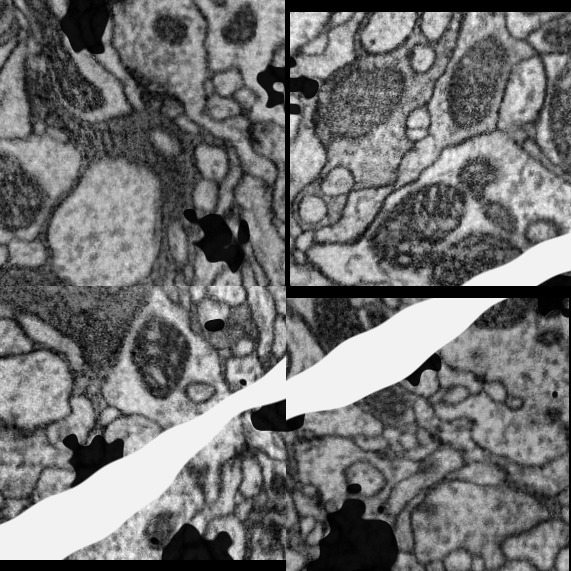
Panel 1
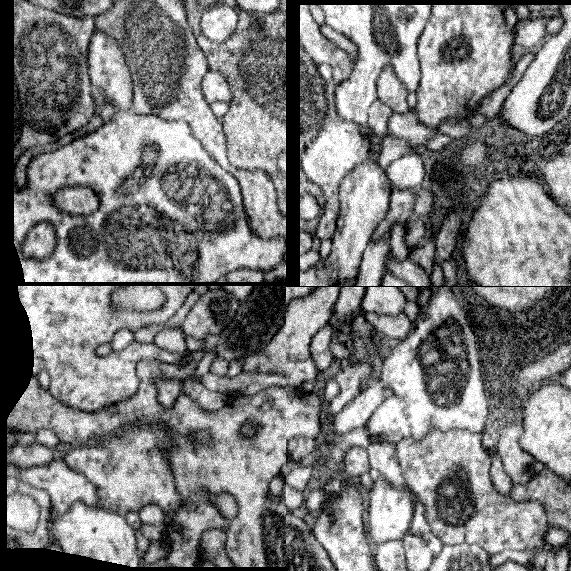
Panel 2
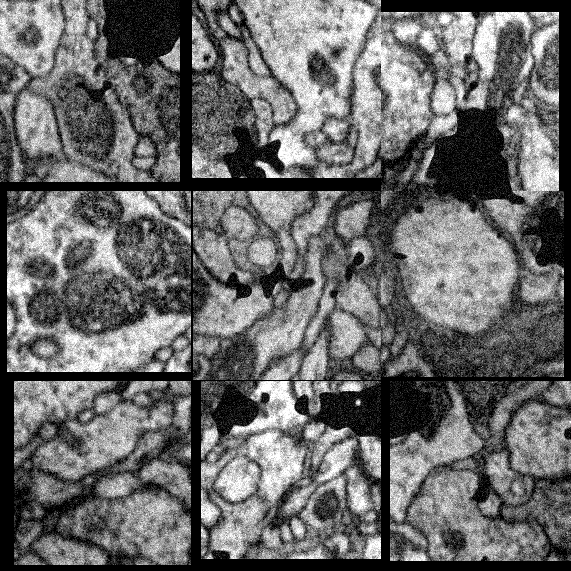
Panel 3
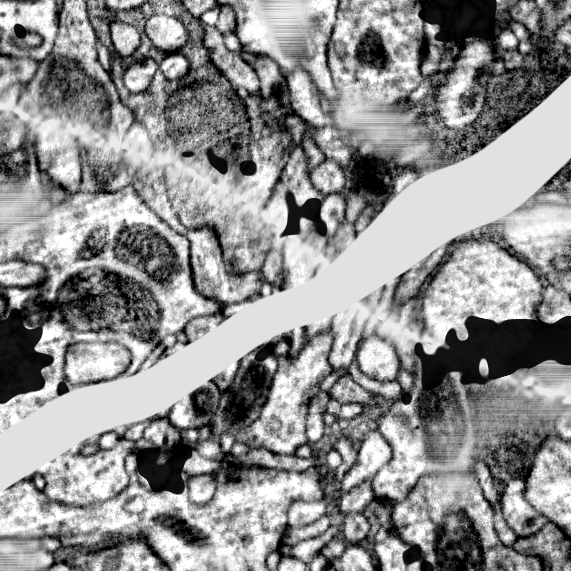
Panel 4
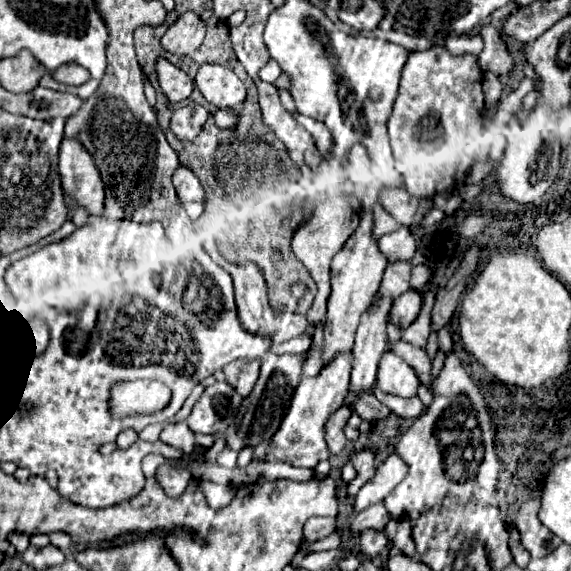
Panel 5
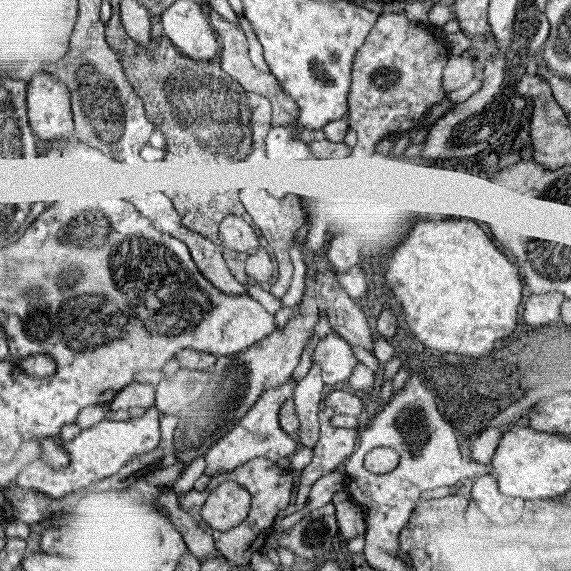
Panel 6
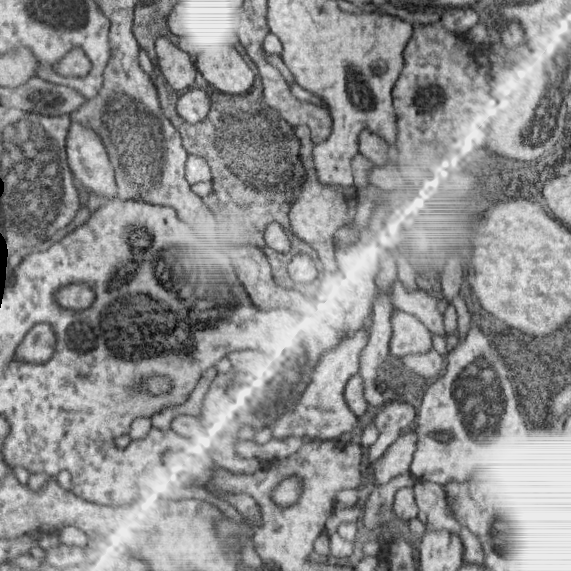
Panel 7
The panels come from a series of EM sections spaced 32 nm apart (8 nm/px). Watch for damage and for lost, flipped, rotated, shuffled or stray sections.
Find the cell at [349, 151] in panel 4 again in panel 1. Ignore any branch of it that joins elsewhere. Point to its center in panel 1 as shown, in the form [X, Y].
[220, 109]

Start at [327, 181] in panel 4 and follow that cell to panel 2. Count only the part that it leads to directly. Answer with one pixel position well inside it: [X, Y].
[406, 174]

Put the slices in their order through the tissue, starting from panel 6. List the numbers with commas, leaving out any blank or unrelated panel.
6, 3, 1, 7, 2, 5, 4

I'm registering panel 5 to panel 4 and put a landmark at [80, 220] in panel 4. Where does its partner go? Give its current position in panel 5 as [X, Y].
[104, 250]

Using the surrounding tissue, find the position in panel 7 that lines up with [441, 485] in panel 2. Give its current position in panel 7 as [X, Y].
[490, 519]

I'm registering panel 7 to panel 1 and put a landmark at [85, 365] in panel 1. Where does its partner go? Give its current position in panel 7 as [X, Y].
[547, 419]

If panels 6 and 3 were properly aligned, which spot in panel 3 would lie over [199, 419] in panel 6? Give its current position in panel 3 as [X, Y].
[211, 392]

